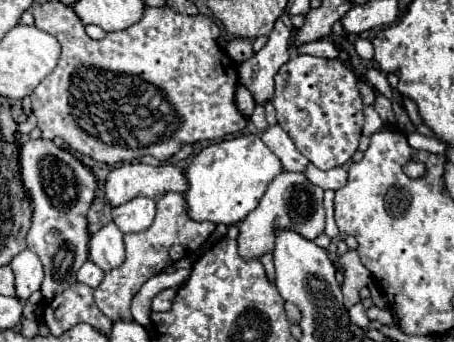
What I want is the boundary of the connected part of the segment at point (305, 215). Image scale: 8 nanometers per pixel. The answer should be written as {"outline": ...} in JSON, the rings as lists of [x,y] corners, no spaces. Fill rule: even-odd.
{"outline":[[[283,171],[279,173],[267,193],[263,195],[261,203],[257,209],[253,209],[239,227],[239,255],[243,259],[253,259],[253,257],[261,257],[263,253],[271,253],[273,249],[273,241],[275,229],[291,229],[297,231],[299,235],[307,237],[307,239],[315,239],[317,235],[323,233],[325,229],[325,209],[323,209],[323,189],[315,187],[303,173],[289,173]]]}

